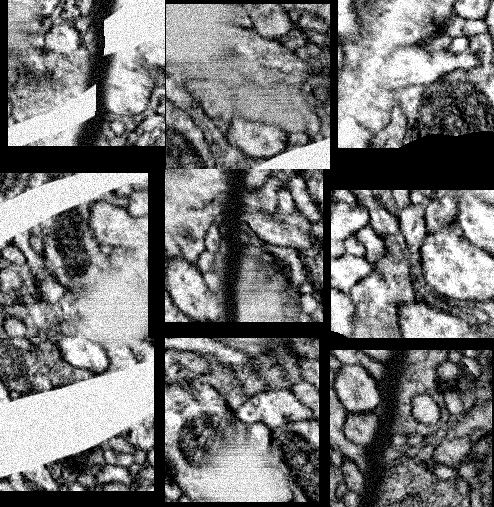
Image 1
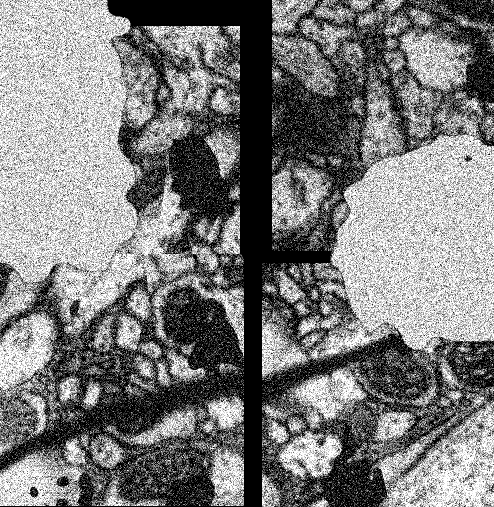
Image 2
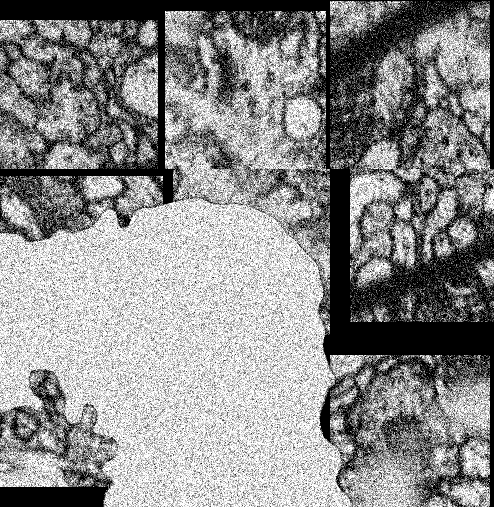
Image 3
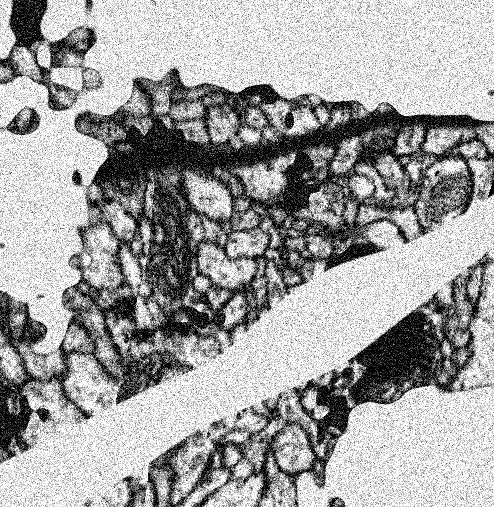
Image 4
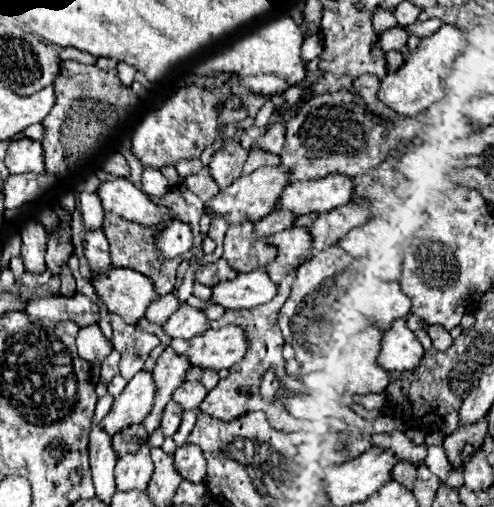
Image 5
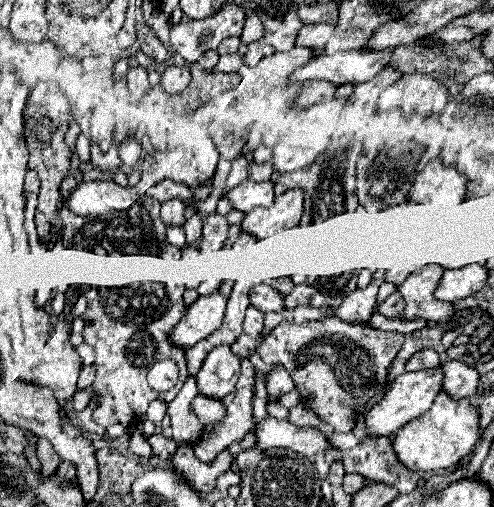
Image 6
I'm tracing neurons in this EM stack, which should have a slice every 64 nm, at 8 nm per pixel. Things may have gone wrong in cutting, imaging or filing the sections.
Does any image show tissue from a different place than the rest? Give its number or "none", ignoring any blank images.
2

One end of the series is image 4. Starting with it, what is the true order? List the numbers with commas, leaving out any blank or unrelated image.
4, 6, 1, 5, 3

